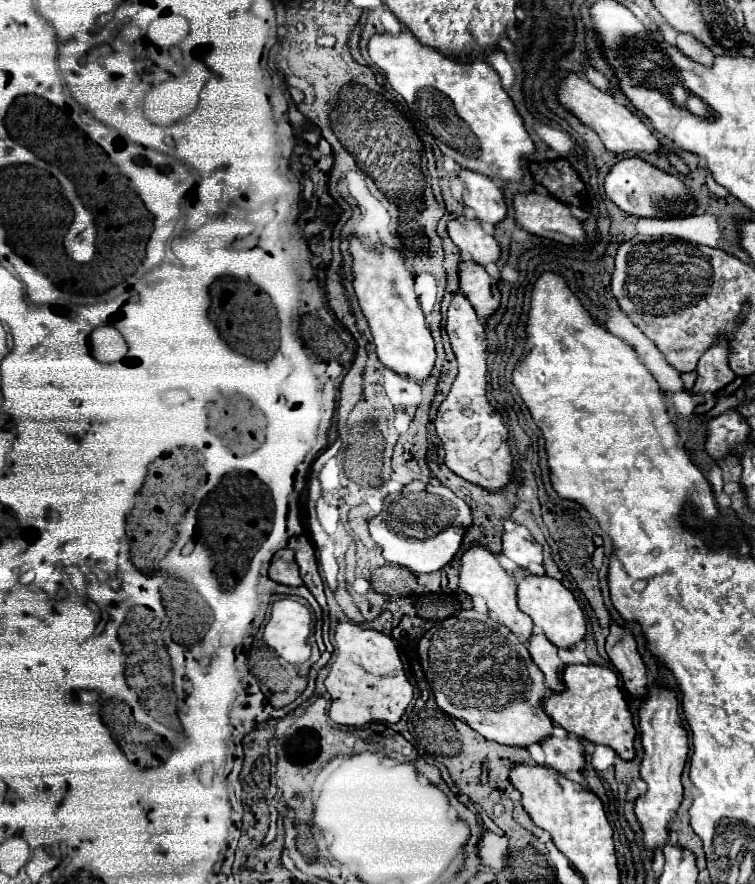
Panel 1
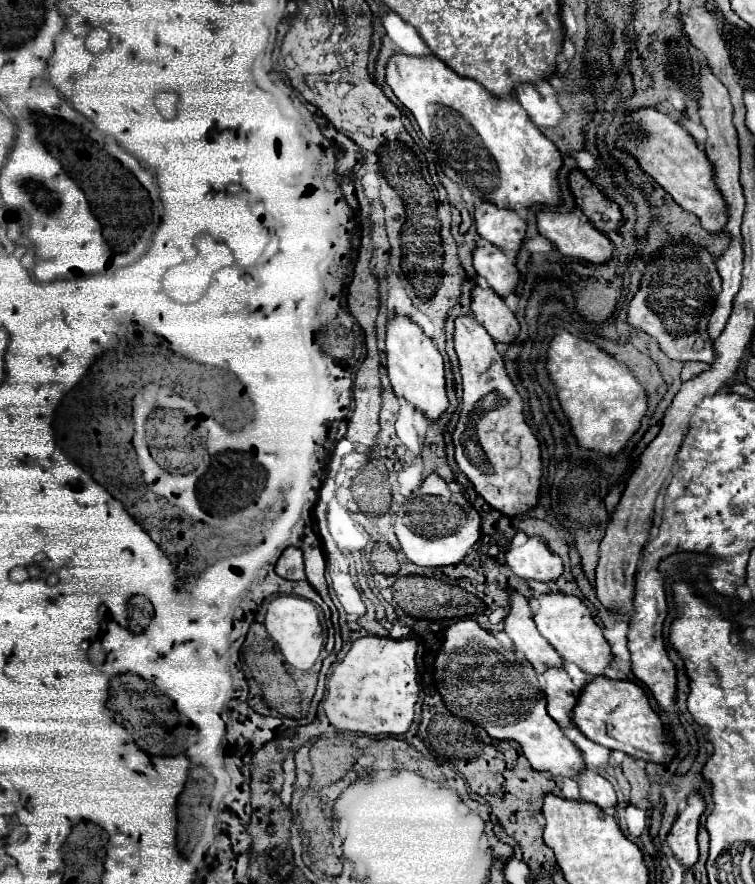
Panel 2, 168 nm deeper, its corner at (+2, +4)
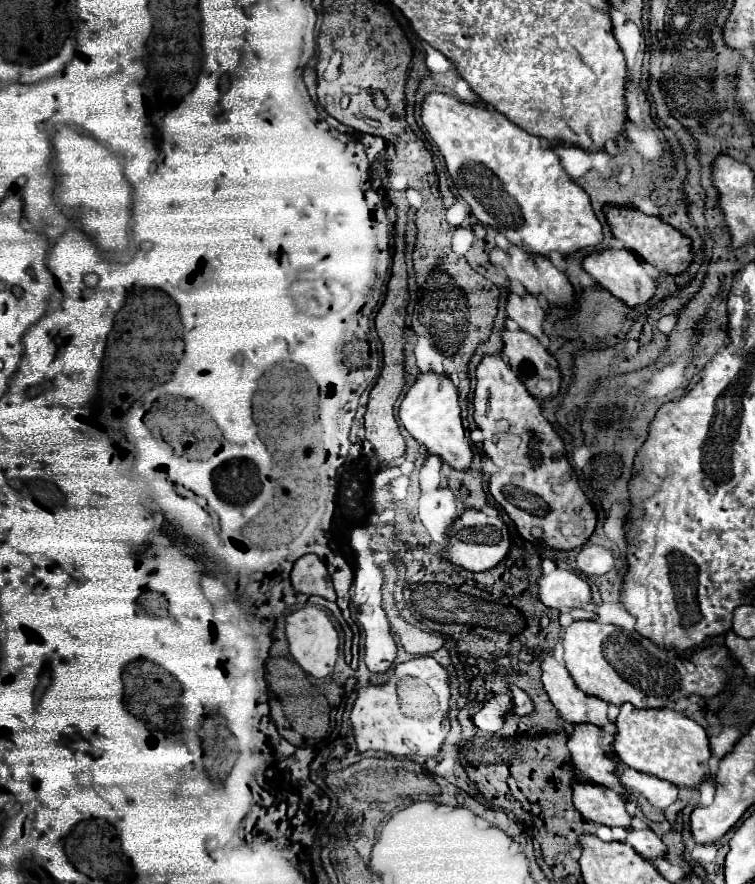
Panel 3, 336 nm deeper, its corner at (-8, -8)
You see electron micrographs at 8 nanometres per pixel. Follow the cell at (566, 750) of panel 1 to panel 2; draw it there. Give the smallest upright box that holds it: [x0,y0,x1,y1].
[577,768,619,812]

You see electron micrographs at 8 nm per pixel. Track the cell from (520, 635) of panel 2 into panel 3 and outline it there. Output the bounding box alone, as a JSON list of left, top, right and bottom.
[539,650,609,722]

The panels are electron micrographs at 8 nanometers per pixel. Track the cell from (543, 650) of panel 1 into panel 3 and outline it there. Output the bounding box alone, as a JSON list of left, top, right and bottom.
[567,722,623,794]

